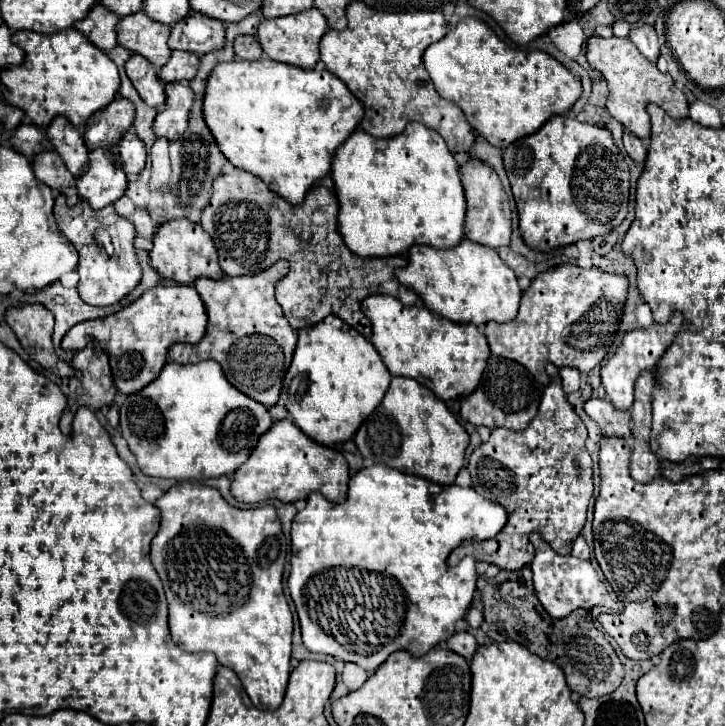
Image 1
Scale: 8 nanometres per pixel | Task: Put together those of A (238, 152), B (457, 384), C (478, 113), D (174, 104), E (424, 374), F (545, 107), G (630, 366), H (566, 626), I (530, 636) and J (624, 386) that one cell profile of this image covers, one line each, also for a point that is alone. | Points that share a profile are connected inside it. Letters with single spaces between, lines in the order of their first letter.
A
B E
C F
D
G J
H I

